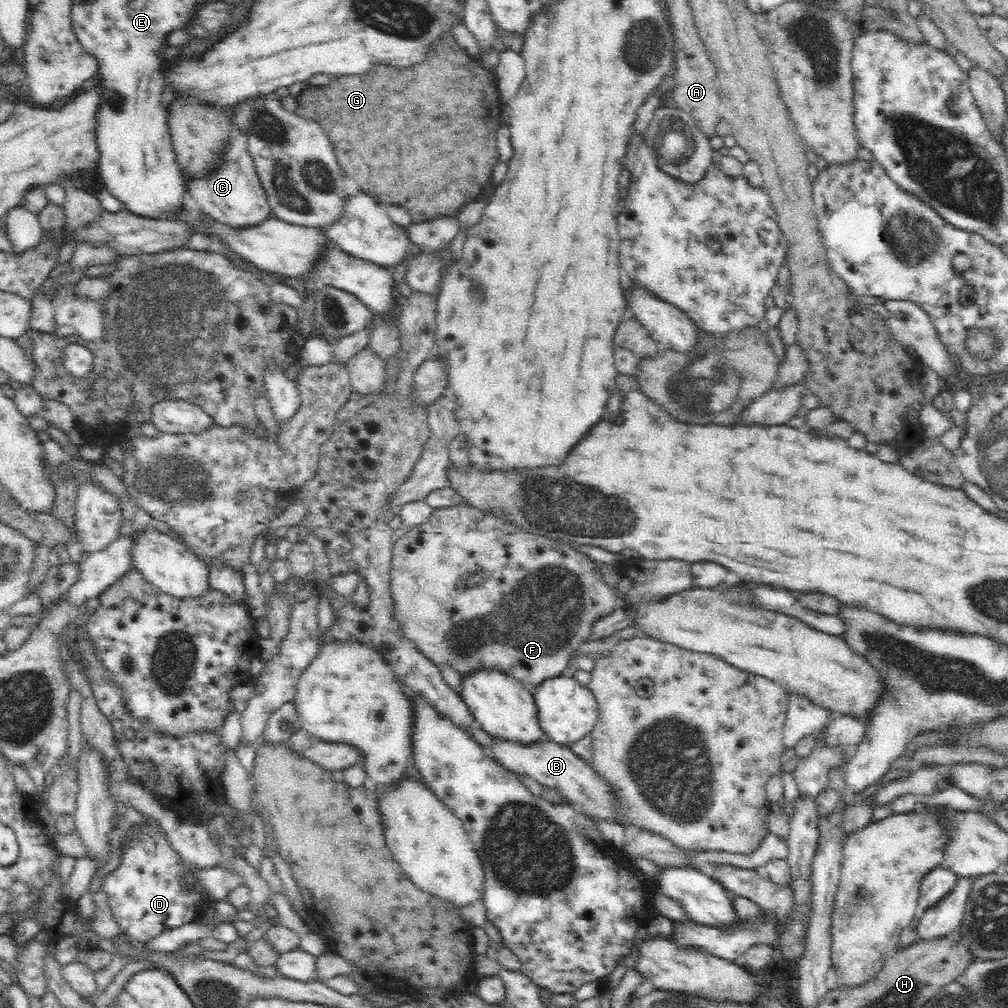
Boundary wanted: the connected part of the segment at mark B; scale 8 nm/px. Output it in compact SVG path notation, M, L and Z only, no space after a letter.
M492 737L492 742L483 748L501 768L517 774L520 778L528 776L545 788L560 792L568 799L572 799L575 805L580 805L582 811L591 819L613 821L614 801L607 792L607 784L601 782L599 777L589 769L588 763L572 752L568 745L560 745L545 737L529 743L504 737Z

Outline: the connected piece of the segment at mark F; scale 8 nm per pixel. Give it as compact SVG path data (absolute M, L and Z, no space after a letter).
M468 503L454 504L431 508L429 515L421 522L407 528L407 532L393 542L392 556L392 593L396 599L397 617L404 627L406 636L418 643L420 650L436 664L450 664L458 672L465 673L482 665L498 667L512 675L516 675L523 683L540 684L545 678L563 674L570 655L587 640L590 626L595 620L614 612L617 588L607 584L600 570L600 562L596 562L572 546L567 540L553 540L550 537L524 532L519 527L496 516L475 510Z

